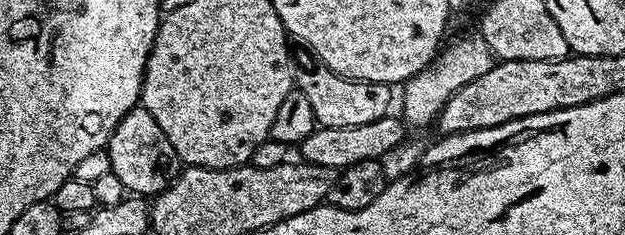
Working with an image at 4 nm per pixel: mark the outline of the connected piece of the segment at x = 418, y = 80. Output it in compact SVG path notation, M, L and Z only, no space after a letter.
M472 33L472 35L465 36L464 39L457 40L456 43L449 43L438 52L437 58L430 67L424 71L418 71L414 77L407 80L402 88L404 91L401 115L410 126L411 123L415 127L434 124L439 112L457 93L457 89L461 89L469 81L481 77L481 73L489 73L489 69L493 65L493 56L482 35Z

